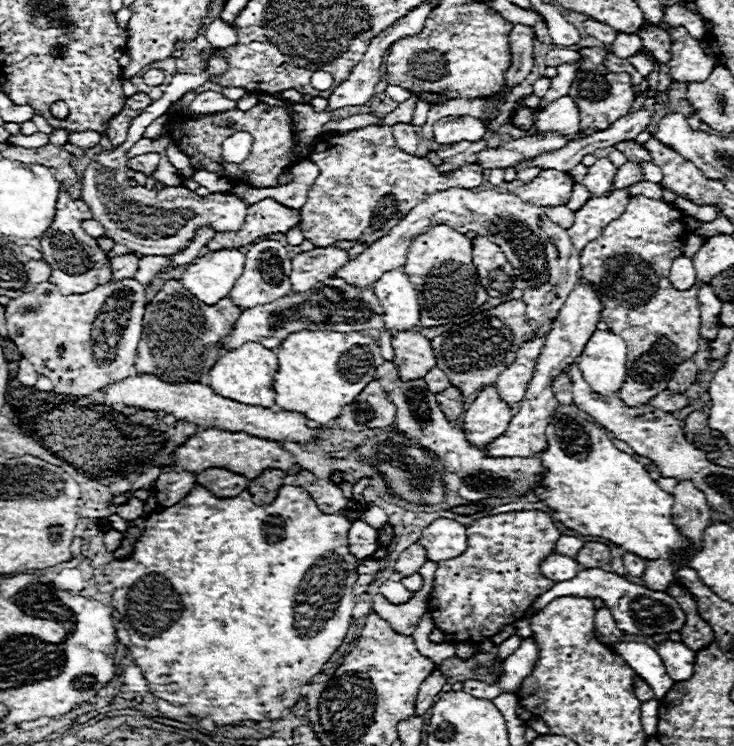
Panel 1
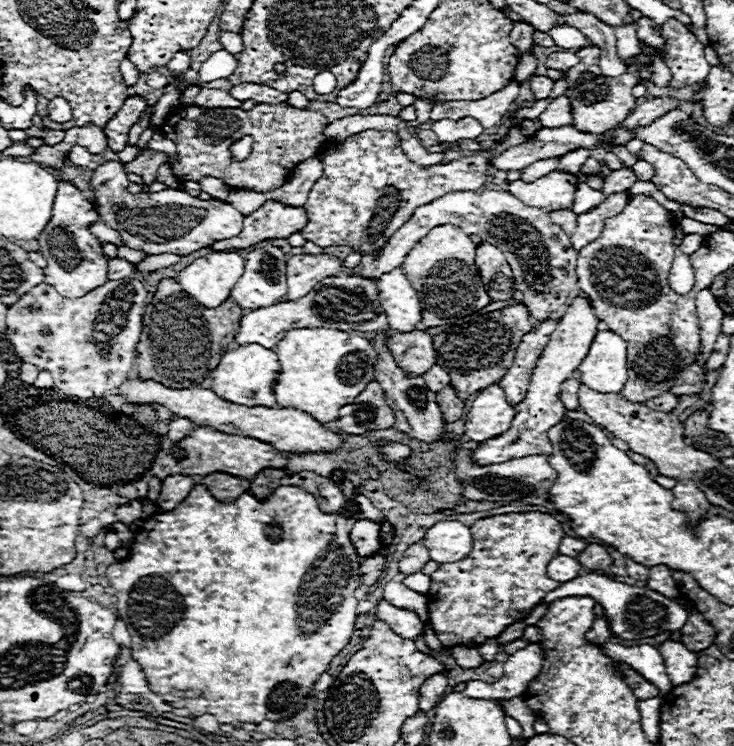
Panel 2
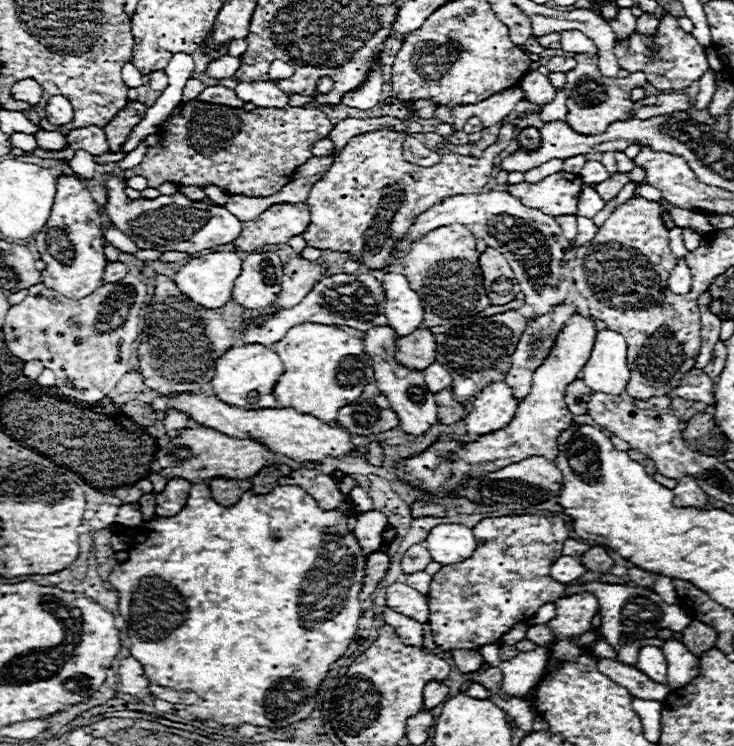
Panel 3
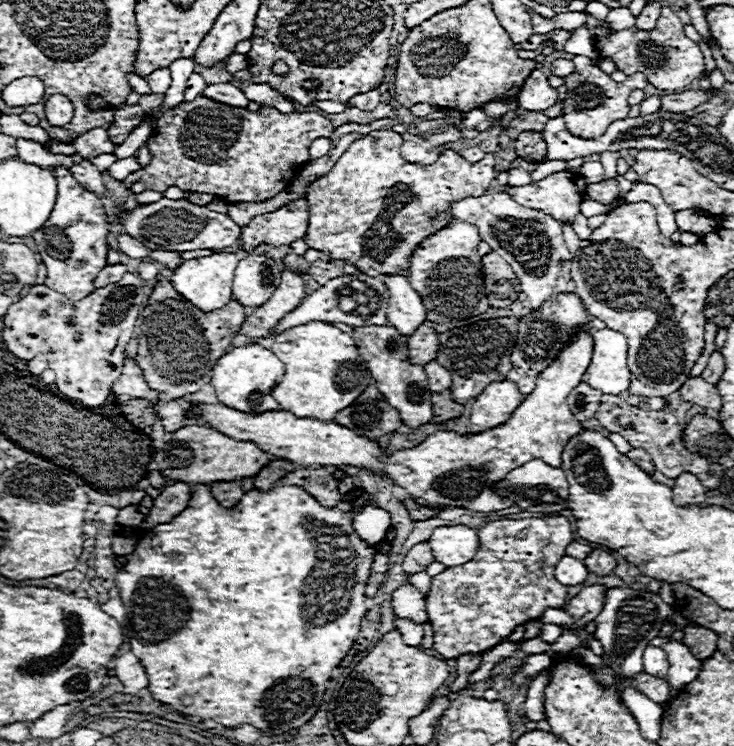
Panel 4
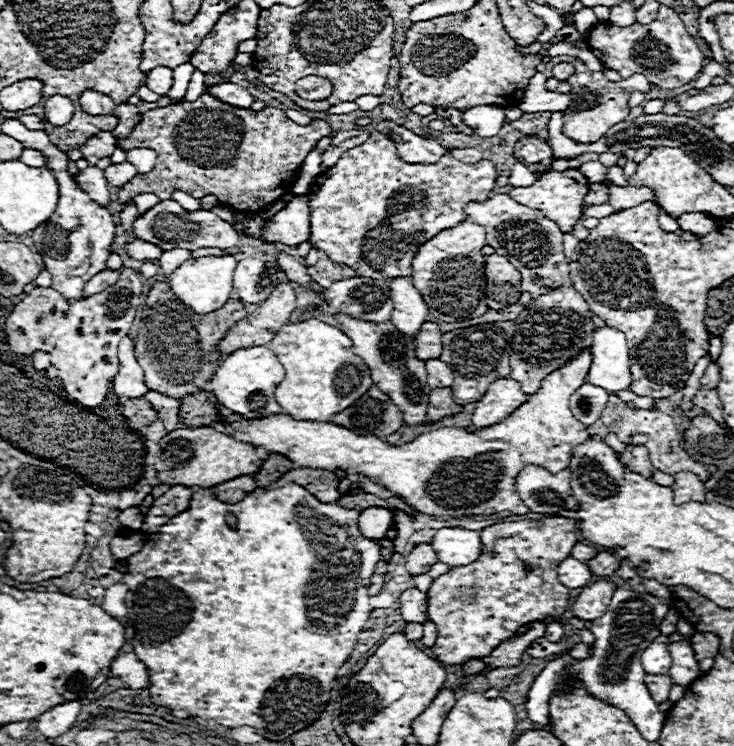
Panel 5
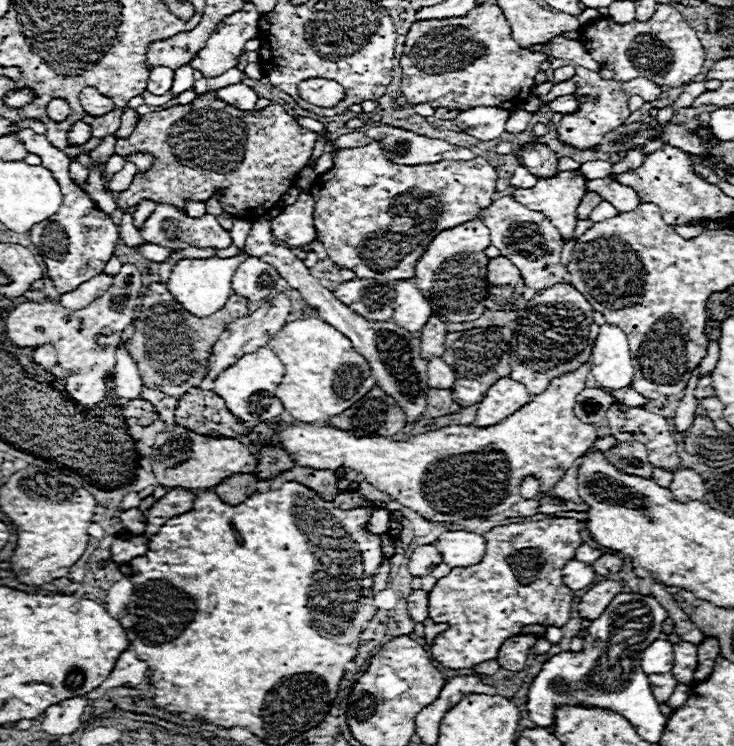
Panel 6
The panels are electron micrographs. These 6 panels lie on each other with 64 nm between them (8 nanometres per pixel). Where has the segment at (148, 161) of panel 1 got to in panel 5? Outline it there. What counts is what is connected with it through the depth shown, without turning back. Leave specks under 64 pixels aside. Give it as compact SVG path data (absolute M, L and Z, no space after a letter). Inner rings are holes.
M194 100L194 112L190 110L190 116L176 116L176 104L154 108L144 112L140 126L132 130L128 142L118 142L118 146L126 150L154 150L158 154L156 166L124 184L118 198L126 204L136 194L152 192L160 200L166 200L172 190L182 190L192 198L214 194L226 208L248 214L248 210L258 210L286 194L308 152L328 134L332 134L328 122L312 118L308 126L300 126L275 107L266 106L254 112L234 108L220 100Z

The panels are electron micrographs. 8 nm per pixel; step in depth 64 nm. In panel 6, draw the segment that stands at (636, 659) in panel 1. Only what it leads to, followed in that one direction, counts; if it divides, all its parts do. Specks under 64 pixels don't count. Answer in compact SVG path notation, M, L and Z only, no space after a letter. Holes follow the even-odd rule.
M668 640L652 642L642 654L640 664L646 674L666 674L674 666L674 650Z

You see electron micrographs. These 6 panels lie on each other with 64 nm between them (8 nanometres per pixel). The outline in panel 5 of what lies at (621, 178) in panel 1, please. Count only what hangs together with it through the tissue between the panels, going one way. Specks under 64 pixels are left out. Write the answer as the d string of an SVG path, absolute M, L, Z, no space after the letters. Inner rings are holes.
M590 184L588 194L584 196L584 206L588 204L606 204L610 200L606 184Z

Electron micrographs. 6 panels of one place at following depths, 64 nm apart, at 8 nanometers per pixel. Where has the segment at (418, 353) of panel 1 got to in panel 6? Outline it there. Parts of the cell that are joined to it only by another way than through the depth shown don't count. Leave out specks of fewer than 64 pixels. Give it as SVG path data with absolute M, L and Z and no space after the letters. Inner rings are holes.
M430 316L428 322L424 324L424 330L420 330L420 342L422 342L422 352L420 358L440 358L444 354L444 334L446 326L440 316Z

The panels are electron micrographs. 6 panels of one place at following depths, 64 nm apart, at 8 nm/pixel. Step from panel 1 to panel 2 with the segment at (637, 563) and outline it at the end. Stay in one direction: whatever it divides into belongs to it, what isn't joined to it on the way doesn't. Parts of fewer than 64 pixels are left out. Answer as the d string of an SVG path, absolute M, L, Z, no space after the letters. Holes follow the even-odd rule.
M626 558L626 568L628 568L628 576L630 578L642 580L642 582L648 580L648 568L642 566L642 564L638 564L638 562L634 562L632 558Z

